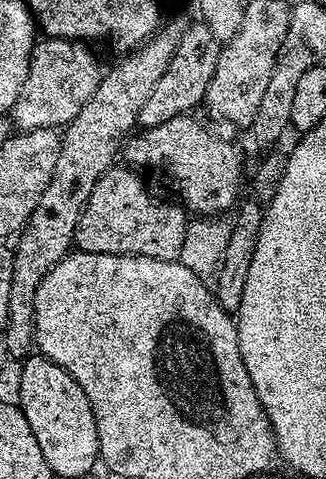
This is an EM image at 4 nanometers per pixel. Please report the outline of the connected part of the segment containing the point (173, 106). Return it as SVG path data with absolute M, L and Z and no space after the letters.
M195 20L181 36L181 44L177 44L177 52L173 52L173 60L169 60L169 68L165 68L165 76L157 80L153 88L153 96L145 100L139 113L138 125L148 130L157 124L165 124L165 120L173 120L173 116L190 114L207 96L209 80L213 80L213 72L217 68L221 44L213 36L202 20Z

